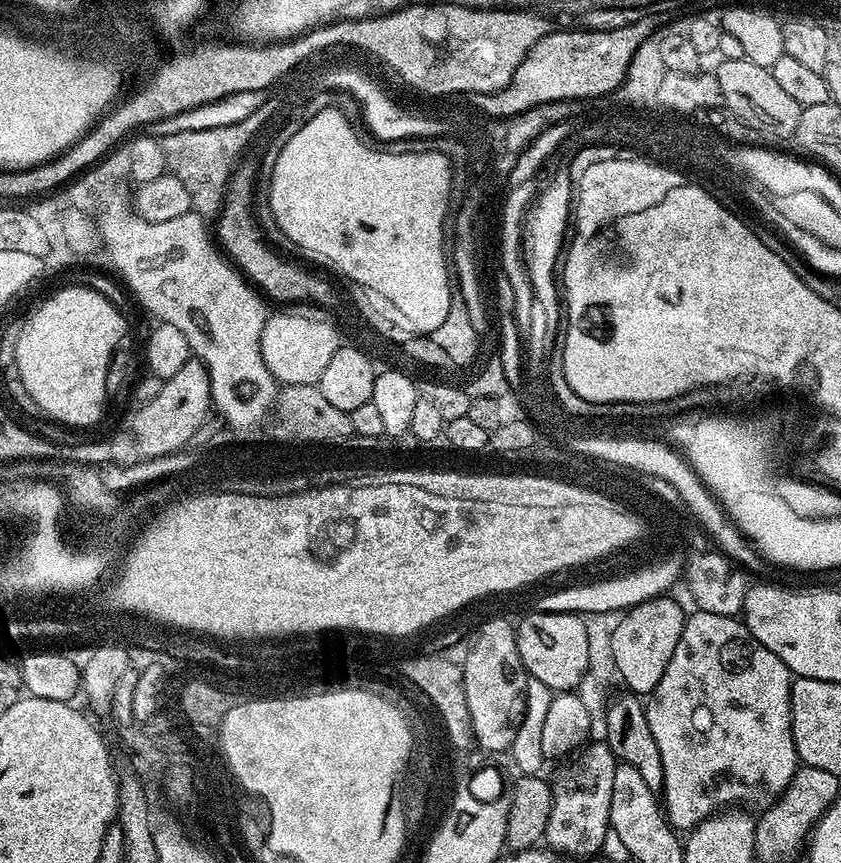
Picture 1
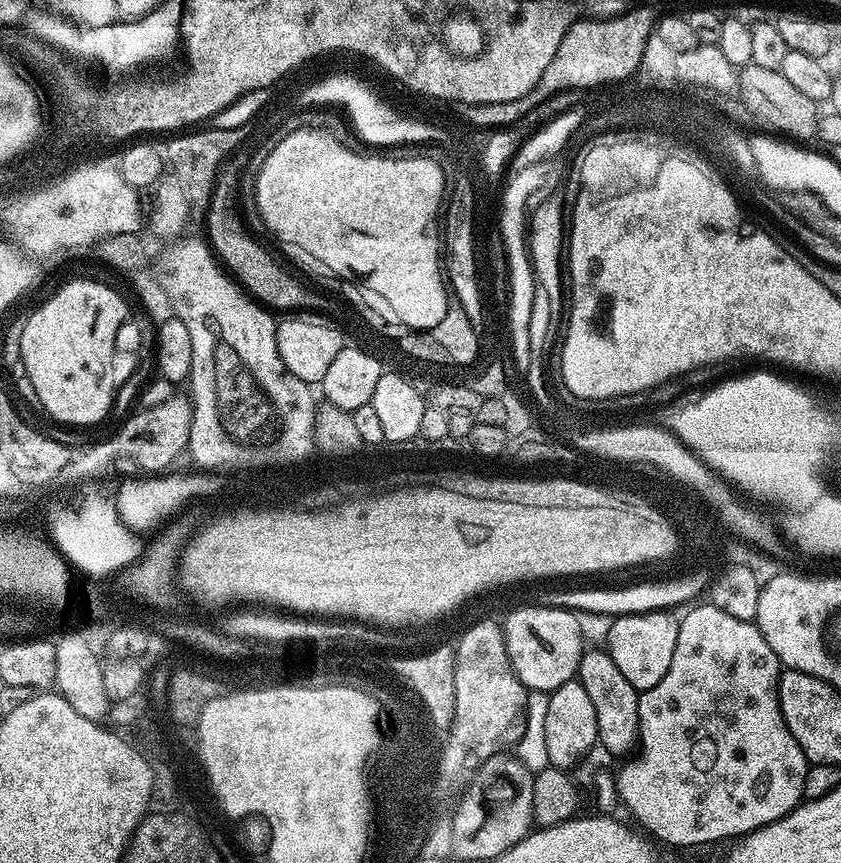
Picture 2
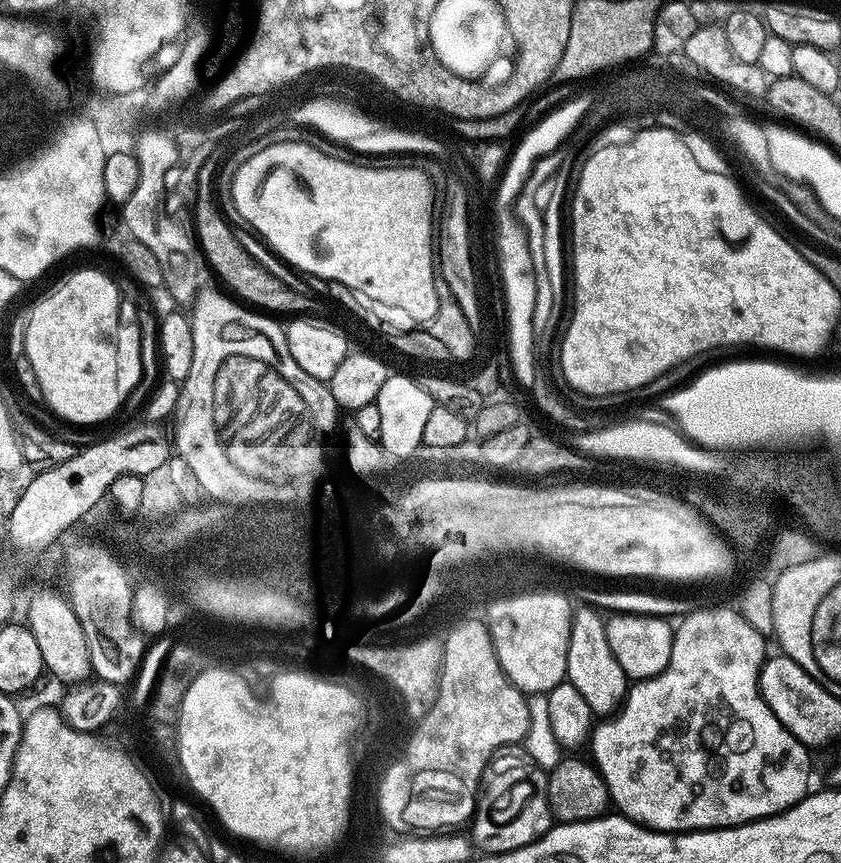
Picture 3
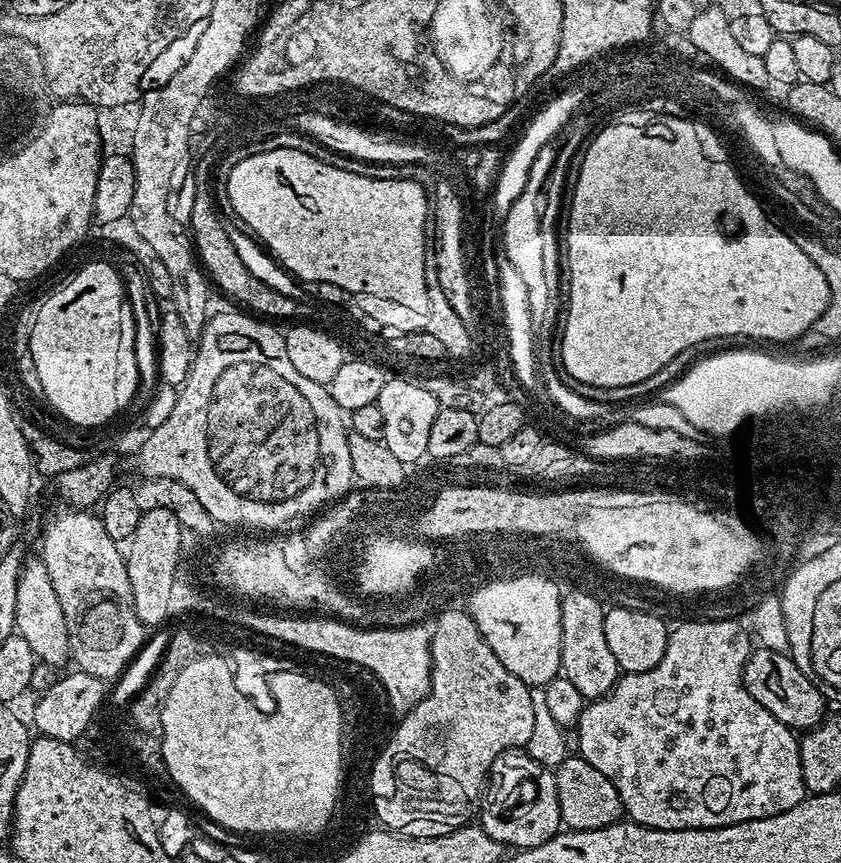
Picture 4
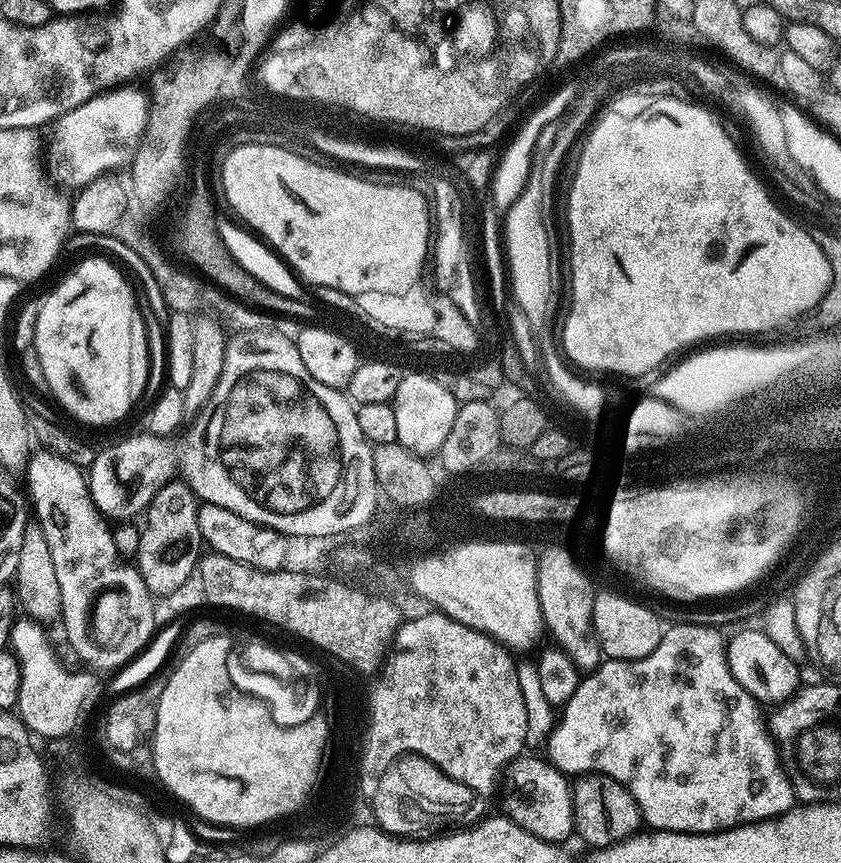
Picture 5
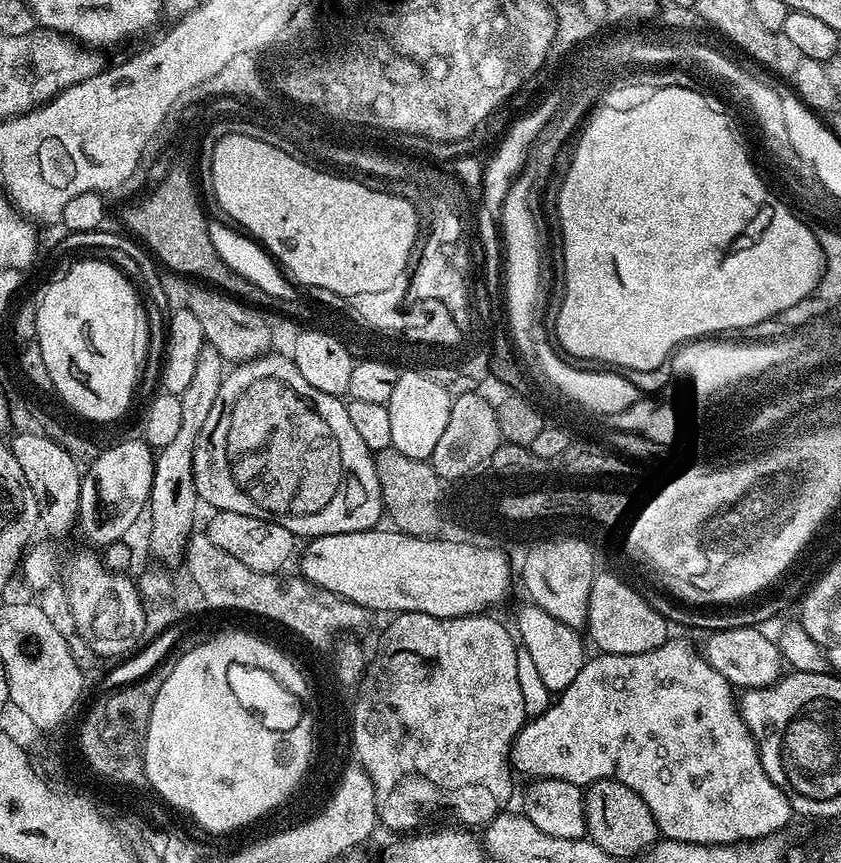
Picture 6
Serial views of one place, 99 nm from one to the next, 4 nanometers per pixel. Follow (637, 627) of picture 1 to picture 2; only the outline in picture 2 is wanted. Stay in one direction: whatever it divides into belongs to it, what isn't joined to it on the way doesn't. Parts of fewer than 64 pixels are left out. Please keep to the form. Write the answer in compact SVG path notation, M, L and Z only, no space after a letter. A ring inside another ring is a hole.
M671 611L646 613L630 613L615 617L606 641L606 651L622 670L626 682L634 686L637 692L650 690L650 686L658 686L662 682L666 670L670 670L670 658L674 658L674 646L678 646L679 619Z

